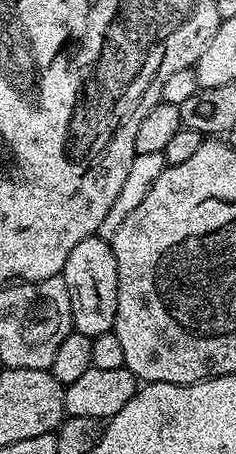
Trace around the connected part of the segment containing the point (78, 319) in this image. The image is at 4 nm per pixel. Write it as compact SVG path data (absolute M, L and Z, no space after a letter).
M99 234L86 237L86 241L78 241L70 257L66 257L62 277L70 293L74 330L90 336L113 330L118 313L118 261L114 261L111 242L100 238Z

